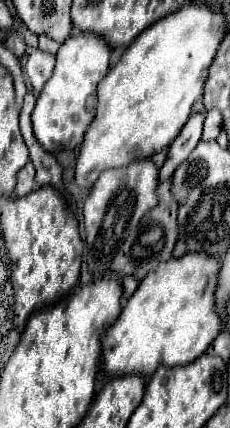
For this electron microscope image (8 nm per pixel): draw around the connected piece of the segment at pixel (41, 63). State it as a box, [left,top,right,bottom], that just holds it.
[24,48,54,94]

